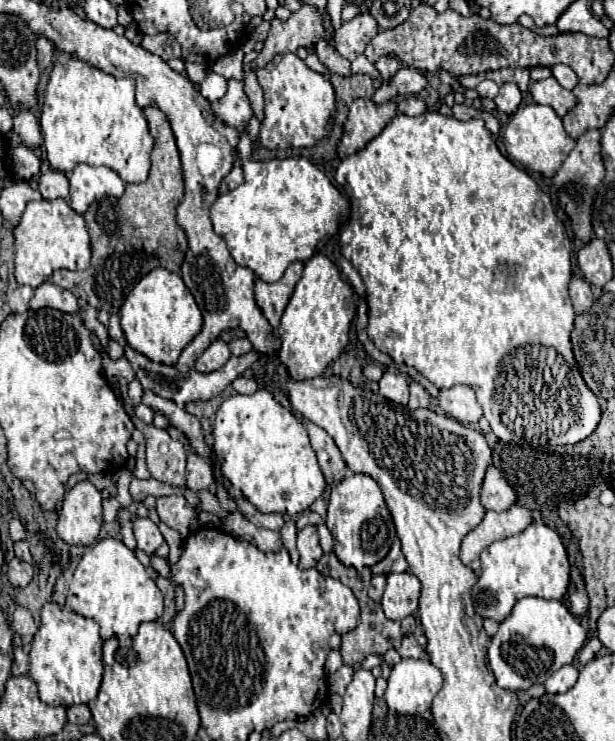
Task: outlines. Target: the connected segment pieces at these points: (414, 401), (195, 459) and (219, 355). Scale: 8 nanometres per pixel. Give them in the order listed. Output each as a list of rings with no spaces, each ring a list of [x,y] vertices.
[[[411,382],[411,398],[409,398],[409,410],[427,408],[429,406],[429,392],[419,384]]]
[[[191,452],[187,456],[187,488],[191,488],[193,492],[199,492],[209,488],[213,482],[215,478],[213,478],[211,466],[201,456]]]
[[[215,340],[215,342],[197,358],[195,370],[197,370],[197,372],[213,372],[213,370],[219,370],[229,358],[231,358],[231,350],[229,350],[227,342]]]

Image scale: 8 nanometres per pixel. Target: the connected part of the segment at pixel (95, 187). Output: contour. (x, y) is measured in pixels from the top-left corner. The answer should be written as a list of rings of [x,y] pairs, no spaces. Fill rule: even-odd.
[[[79,164],[67,176],[71,182],[71,208],[77,214],[83,214],[93,200],[101,200],[105,196],[121,198],[125,192],[125,182],[107,166],[95,168]]]

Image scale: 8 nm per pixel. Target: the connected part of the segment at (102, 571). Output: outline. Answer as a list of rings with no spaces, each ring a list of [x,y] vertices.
[[[105,538],[91,546],[73,576],[73,582],[67,592],[67,606],[85,616],[93,618],[101,626],[101,638],[133,638],[141,622],[159,620],[163,614],[163,594],[155,586],[151,574],[135,558],[121,540]]]

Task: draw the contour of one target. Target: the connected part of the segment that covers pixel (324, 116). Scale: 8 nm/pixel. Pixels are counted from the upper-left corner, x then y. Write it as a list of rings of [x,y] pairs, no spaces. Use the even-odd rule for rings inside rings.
[[[297,54],[275,56],[257,70],[265,92],[265,118],[259,144],[269,150],[312,147],[327,136],[327,124],[335,116],[335,90],[327,76],[313,72]]]

